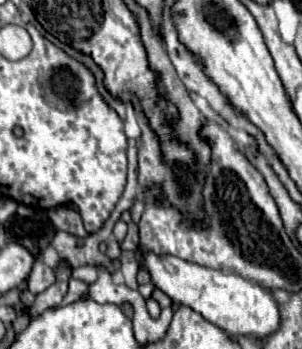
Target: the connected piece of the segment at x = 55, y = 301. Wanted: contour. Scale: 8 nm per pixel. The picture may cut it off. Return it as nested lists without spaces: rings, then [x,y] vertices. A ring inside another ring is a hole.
[[[64,280],[64,282],[54,282],[54,284],[48,286],[42,294],[36,296],[34,304],[30,306],[30,316],[36,318],[36,316],[40,316],[44,310],[54,308],[54,306],[60,306],[62,300],[64,300],[64,296],[66,296],[66,292],[68,292],[68,280]]]

